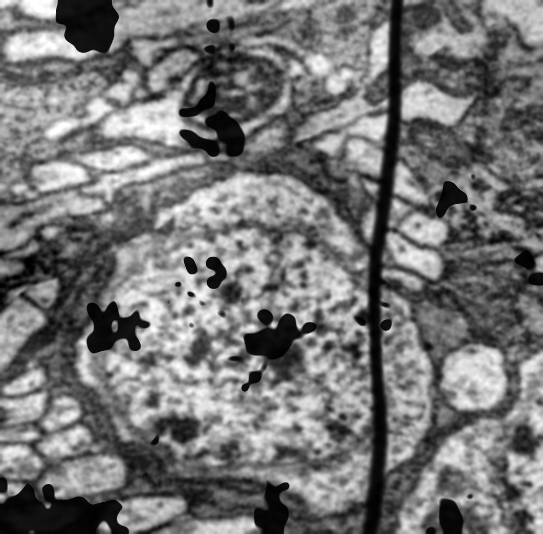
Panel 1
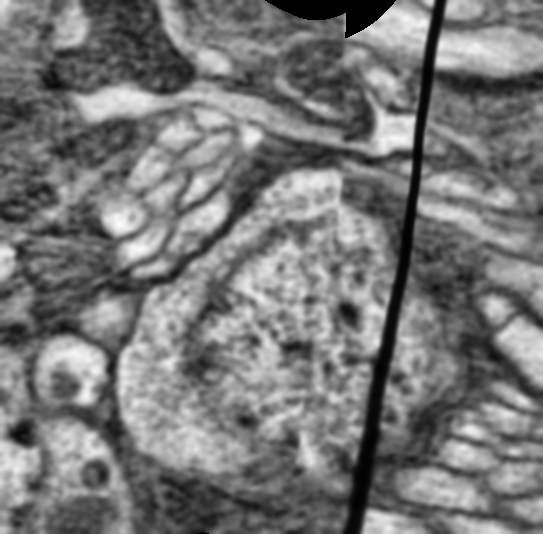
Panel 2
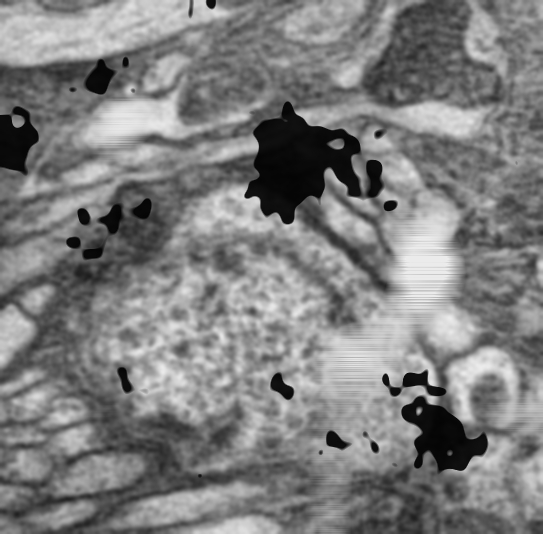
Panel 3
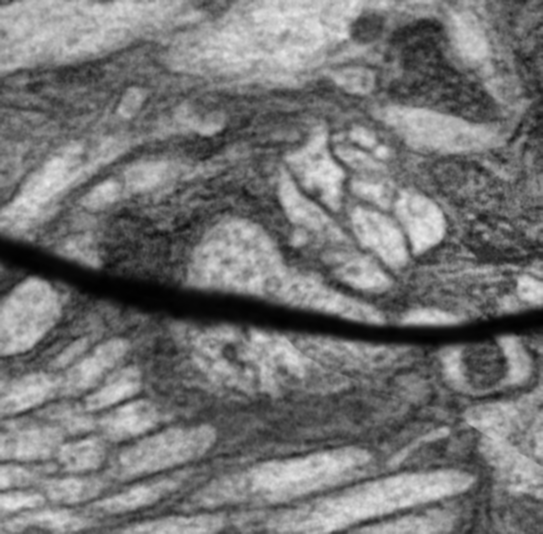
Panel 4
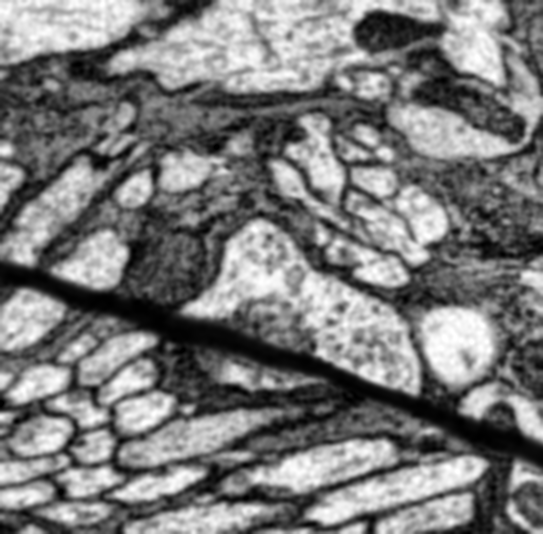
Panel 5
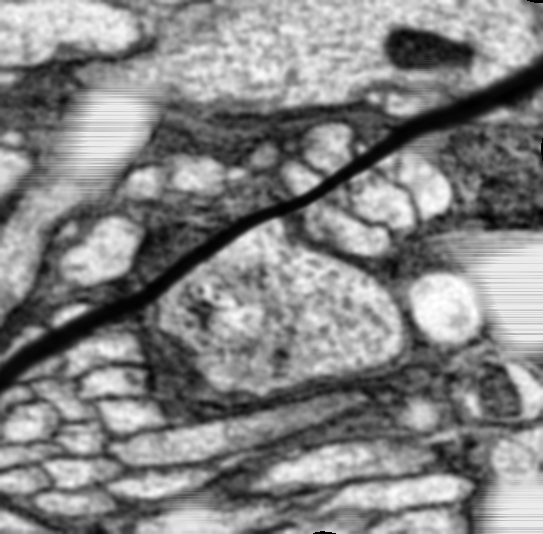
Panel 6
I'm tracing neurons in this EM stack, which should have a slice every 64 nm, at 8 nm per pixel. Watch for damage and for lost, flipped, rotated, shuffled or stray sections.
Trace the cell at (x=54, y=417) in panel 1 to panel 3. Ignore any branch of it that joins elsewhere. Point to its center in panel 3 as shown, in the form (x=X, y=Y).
(x=68, y=410)

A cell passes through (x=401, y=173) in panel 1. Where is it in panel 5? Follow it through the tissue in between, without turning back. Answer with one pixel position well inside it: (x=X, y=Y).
(x=350, y=152)

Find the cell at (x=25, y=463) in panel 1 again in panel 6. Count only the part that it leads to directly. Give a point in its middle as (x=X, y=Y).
(x=79, y=440)

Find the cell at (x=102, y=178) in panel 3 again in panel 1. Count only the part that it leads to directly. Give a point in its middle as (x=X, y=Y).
(x=57, y=176)

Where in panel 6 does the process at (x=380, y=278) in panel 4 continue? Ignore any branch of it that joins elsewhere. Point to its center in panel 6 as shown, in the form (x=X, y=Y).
(x=326, y=223)

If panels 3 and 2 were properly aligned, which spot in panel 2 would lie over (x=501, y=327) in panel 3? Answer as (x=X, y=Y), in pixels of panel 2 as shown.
(x=51, y=314)

